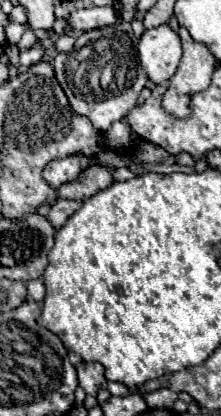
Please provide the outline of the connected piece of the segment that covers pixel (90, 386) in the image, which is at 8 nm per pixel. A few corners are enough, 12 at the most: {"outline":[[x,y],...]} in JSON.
{"outline":[[80,364],[78,382],[88,396],[108,386],[102,364]]}

